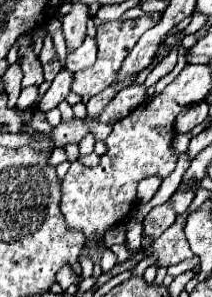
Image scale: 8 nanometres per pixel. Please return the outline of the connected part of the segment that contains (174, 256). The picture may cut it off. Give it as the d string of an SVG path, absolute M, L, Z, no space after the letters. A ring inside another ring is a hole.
M177 217L175 225L171 225L159 239L155 239L151 243L151 251L153 251L153 257L155 257L155 267L161 269L161 267L169 267L169 265L177 265L179 261L183 259L191 259L196 255L189 248L189 243L183 235L183 223L185 223L185 217Z

